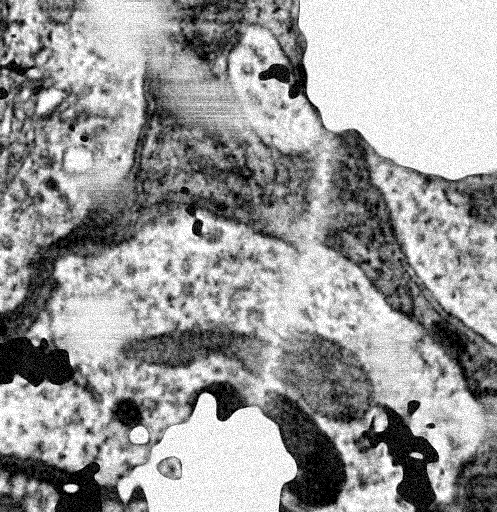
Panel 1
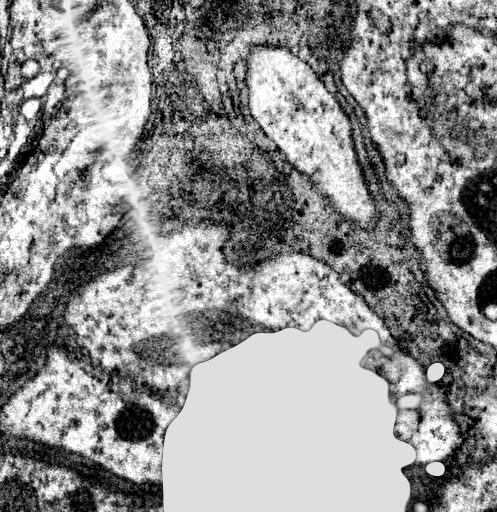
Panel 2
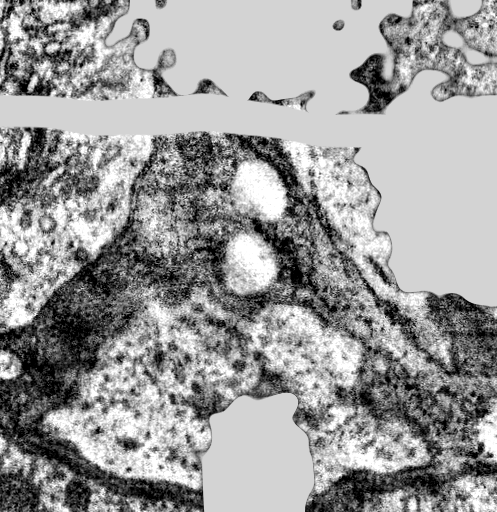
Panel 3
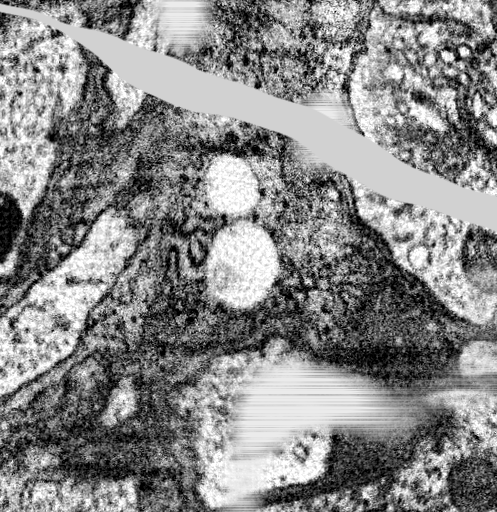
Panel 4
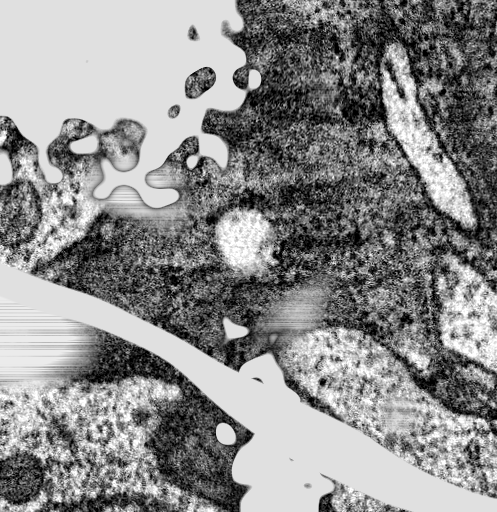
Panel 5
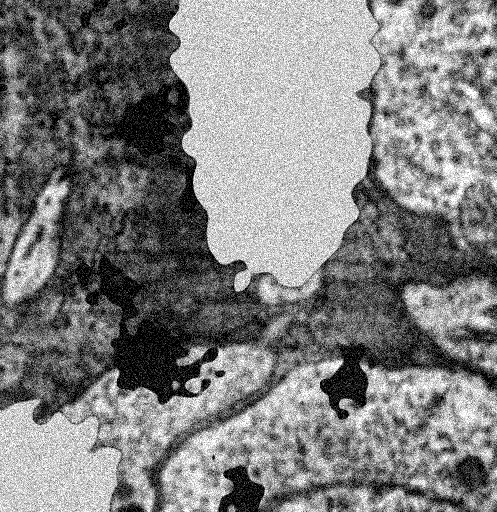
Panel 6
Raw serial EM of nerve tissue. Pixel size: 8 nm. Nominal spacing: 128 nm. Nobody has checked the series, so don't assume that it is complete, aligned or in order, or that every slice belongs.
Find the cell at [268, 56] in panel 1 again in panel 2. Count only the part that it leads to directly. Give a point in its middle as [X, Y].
[287, 99]

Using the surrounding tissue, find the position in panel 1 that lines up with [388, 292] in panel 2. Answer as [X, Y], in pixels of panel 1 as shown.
[394, 289]

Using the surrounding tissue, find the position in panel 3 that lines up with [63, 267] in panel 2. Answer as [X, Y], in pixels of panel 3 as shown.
[60, 284]

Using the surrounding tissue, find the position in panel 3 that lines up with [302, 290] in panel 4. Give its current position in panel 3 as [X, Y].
[184, 289]

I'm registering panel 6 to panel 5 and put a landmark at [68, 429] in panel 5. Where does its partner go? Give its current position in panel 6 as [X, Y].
[425, 423]

